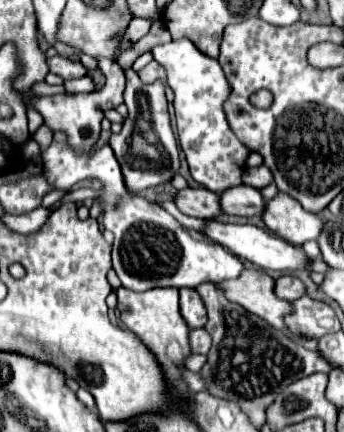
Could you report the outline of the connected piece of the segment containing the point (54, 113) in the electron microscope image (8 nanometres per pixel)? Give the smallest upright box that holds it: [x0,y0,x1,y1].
[34,59,126,149]

